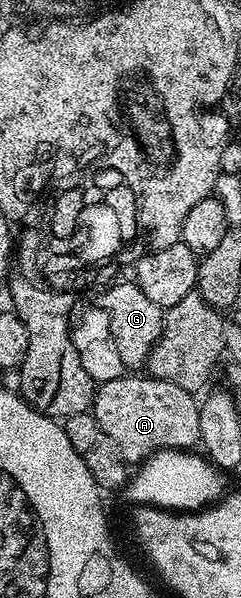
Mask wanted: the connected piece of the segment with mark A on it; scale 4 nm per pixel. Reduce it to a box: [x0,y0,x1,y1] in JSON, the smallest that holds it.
[92,373,199,465]

